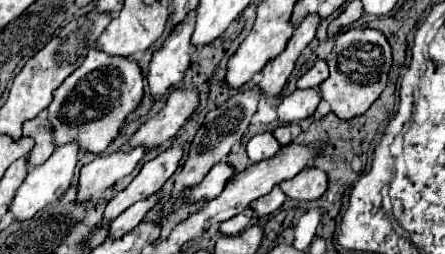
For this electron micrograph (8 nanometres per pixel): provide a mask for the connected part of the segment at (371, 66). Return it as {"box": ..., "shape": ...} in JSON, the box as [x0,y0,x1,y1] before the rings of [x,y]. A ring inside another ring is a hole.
{"box":[319,29,391,121],"shape":[[[349,29],[337,35],[335,53],[327,65],[331,75],[319,87],[321,97],[331,105],[331,113],[343,121],[349,121],[357,115],[363,115],[385,89],[391,69],[391,47],[385,35],[375,29]]]}

